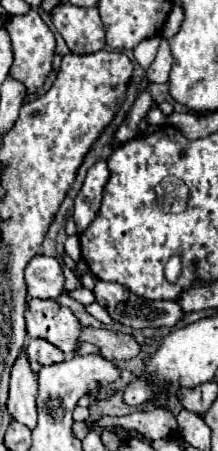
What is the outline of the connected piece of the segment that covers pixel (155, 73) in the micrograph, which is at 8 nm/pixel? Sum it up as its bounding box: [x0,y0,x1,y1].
[147,38,173,84]

